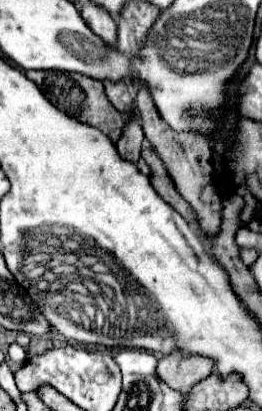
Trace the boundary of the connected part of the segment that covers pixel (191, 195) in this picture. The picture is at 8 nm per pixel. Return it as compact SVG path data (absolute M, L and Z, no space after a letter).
M141 89L137 93L137 109L141 115L141 127L145 131L145 137L149 139L149 143L155 147L155 151L159 153L159 157L163 159L169 175L173 177L179 193L191 203L191 207L197 211L199 215L199 225L201 231L209 237L213 237L219 229L219 211L221 211L221 195L215 191L215 181L211 179L211 145L207 143L207 139L195 131L173 131L159 115L155 103L153 103L153 95L149 89Z

